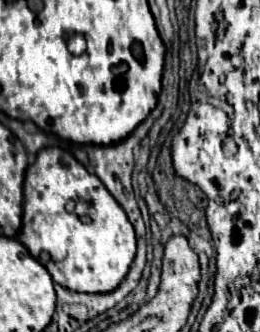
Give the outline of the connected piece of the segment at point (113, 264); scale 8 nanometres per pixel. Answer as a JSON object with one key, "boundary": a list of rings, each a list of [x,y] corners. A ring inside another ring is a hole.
{"boundary":[[[57,147],[39,151],[35,163],[29,165],[25,173],[23,225],[19,231],[19,241],[35,259],[41,257],[41,251],[51,255],[51,261],[45,263],[45,267],[55,283],[71,291],[87,293],[115,291],[115,287],[119,287],[119,283],[123,281],[123,275],[127,275],[137,251],[137,237],[133,225],[129,223],[119,203],[115,203],[113,195],[69,151]]]}

